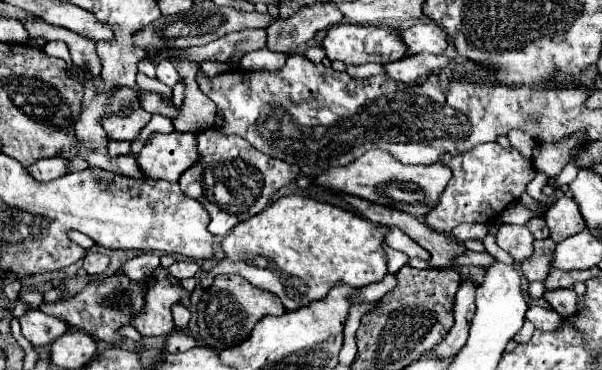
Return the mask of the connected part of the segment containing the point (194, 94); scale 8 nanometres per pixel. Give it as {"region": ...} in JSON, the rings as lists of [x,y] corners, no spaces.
{"region":[[[175,62],[181,78],[185,80],[185,100],[179,106],[179,116],[171,118],[173,126],[177,132],[199,132],[207,130],[215,124],[215,110],[217,106],[199,90],[195,72],[197,72],[197,62]]]}

